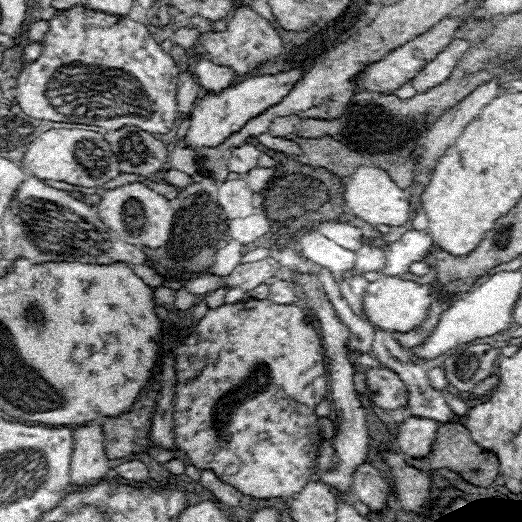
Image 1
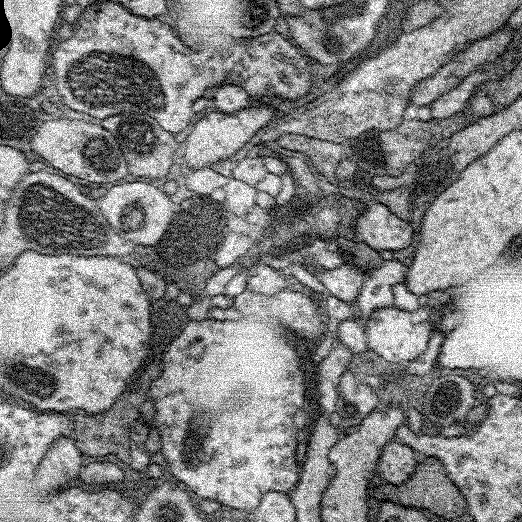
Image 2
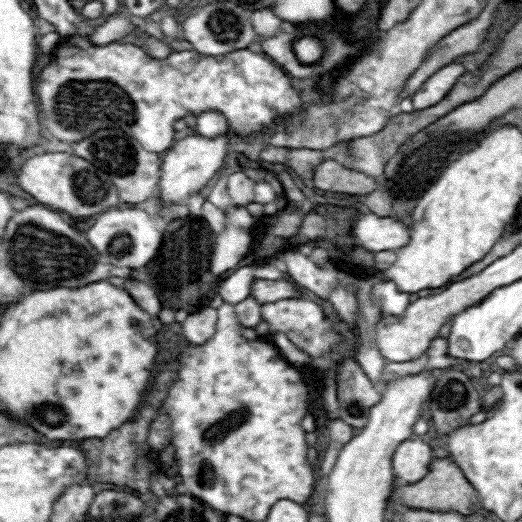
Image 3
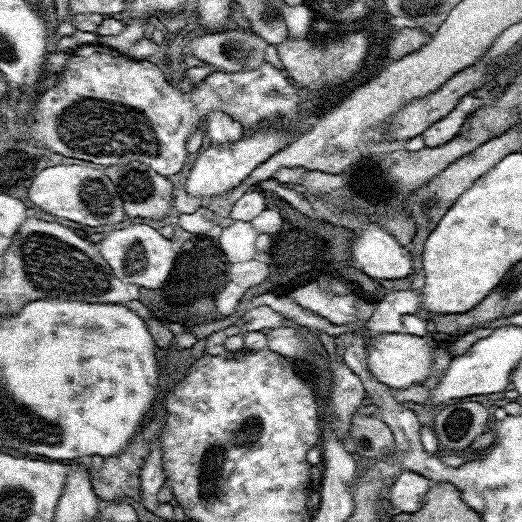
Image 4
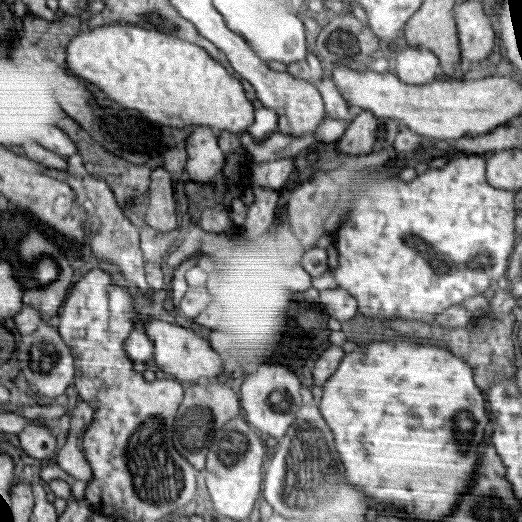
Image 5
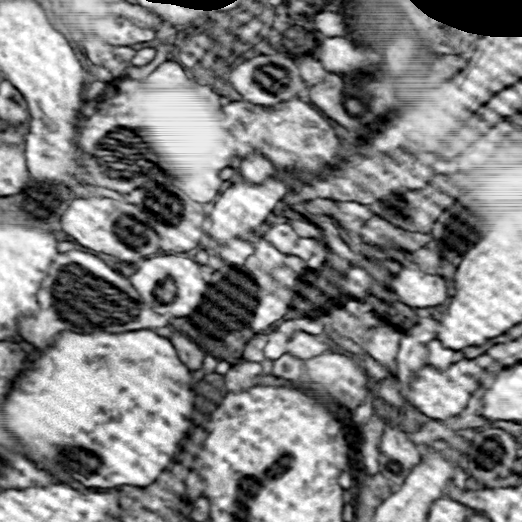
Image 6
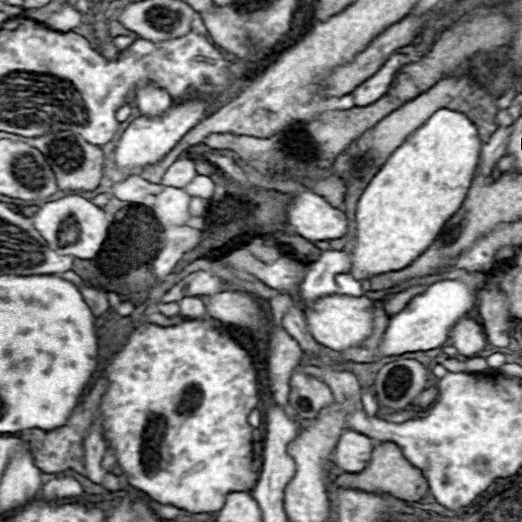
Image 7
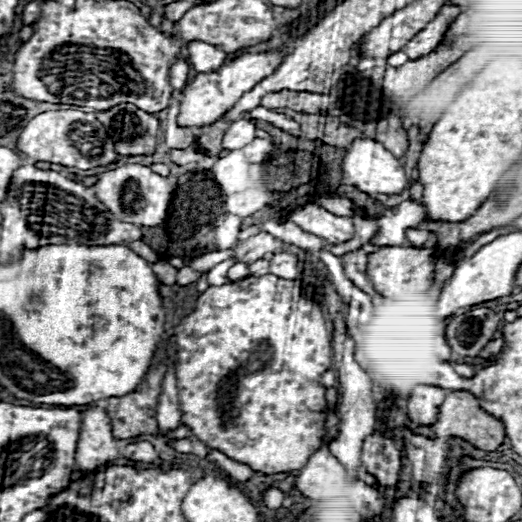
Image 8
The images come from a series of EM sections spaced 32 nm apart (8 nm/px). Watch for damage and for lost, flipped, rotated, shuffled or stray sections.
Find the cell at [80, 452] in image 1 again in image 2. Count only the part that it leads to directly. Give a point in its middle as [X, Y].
[62, 463]

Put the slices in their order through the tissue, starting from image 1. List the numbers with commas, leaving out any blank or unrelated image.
1, 8, 4, 7, 2, 6, 5, 3

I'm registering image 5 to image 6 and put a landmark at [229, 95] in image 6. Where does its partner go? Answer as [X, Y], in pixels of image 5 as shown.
[72, 395]

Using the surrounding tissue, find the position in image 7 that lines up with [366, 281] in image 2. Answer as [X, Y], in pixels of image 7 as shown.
[307, 274]

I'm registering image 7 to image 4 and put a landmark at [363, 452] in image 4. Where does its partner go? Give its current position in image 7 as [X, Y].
[304, 413]

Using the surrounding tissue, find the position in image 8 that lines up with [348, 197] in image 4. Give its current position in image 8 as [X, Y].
[338, 116]

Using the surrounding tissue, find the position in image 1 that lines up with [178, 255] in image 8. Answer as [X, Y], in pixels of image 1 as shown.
[179, 278]

